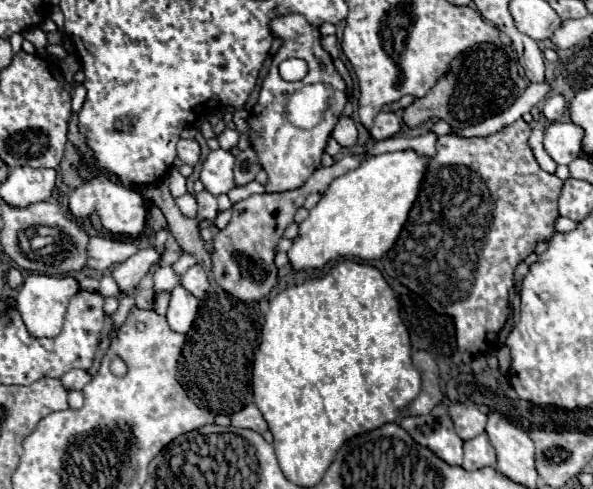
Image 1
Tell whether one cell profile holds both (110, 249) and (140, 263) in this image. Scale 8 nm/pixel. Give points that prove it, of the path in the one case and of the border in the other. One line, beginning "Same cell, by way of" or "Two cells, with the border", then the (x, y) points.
Two cells, with the border (110, 272), (113, 268), (115, 268), (115, 266), (124, 263), (124, 261), (130, 260), (130, 257), (133, 257), (136, 253), (141, 252), (142, 246)

